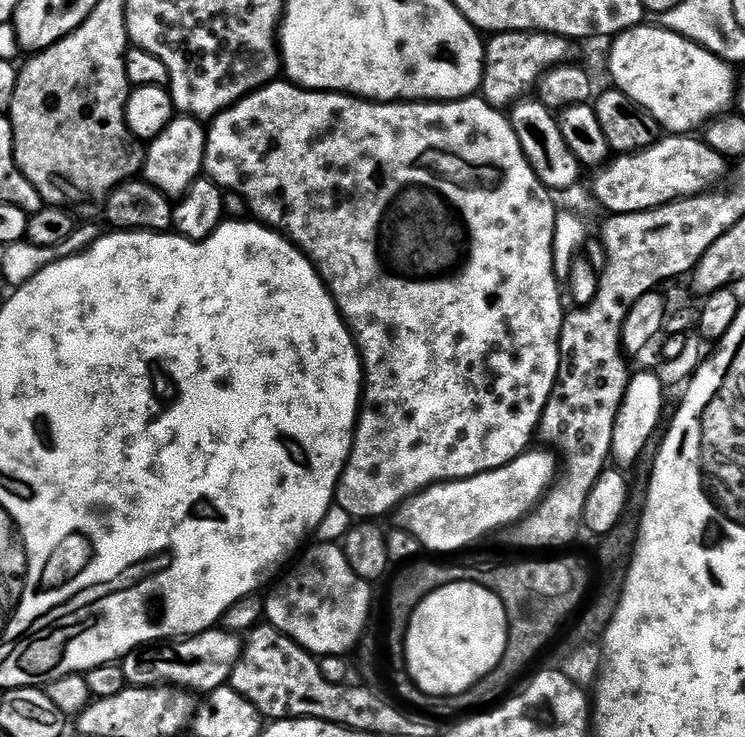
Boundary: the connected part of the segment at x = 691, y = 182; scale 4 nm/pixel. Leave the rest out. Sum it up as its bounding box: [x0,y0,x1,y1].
[595,134,728,214]

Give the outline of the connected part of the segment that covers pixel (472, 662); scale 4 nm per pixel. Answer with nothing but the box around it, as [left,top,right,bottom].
[404,580,507,697]

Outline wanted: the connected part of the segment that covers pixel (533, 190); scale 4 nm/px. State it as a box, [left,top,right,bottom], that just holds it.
[204,82,566,522]

